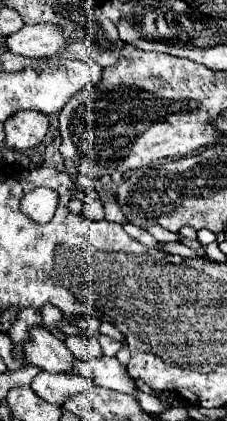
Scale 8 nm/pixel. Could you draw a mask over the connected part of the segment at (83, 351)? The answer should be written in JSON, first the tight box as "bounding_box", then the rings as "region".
{"bounding_box":[64,335,102,361],"region":[[[70,335],[64,339],[66,347],[72,351],[72,355],[76,359],[82,361],[92,361],[102,357],[102,349],[98,345],[98,341],[94,337],[86,337],[86,335]]]}

